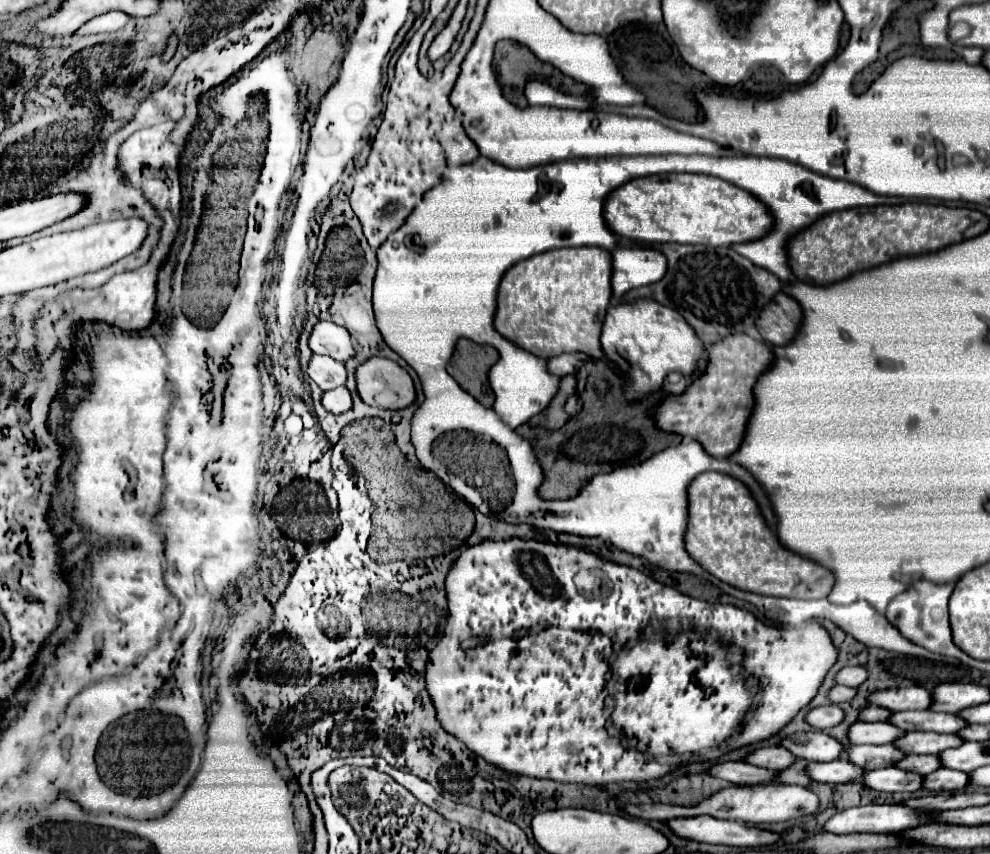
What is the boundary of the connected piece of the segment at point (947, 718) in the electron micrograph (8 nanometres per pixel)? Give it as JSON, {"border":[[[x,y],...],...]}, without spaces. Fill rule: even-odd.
{"border":[[[921,710],[921,712],[895,712],[889,716],[887,720],[889,724],[909,732],[909,730],[929,730],[929,732],[945,732],[945,734],[953,734],[959,728],[967,726],[965,720],[953,716],[953,714],[941,714],[941,712],[929,712],[929,710]]]}

